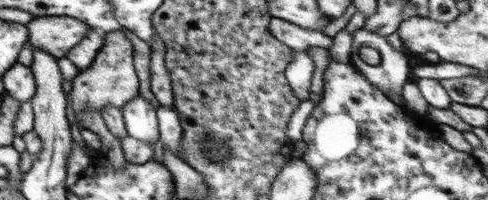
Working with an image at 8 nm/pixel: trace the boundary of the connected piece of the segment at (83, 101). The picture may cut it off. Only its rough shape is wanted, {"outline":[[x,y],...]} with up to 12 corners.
{"outline":[[105,33],[94,62],[71,80],[79,127],[83,110],[122,109],[139,95],[134,47]]}

